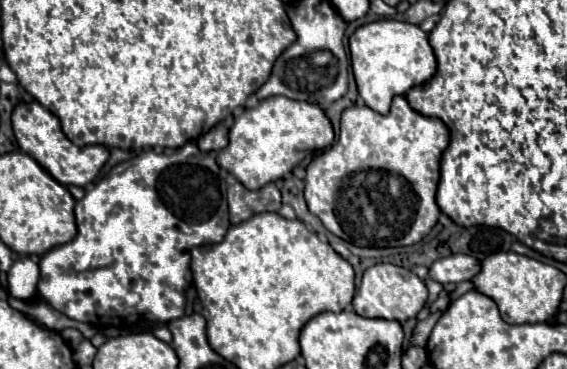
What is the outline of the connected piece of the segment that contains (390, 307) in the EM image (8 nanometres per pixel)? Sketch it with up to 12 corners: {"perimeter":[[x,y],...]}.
{"perimeter":[[375,264],[353,298],[359,316],[415,318],[425,282],[395,264]]}

